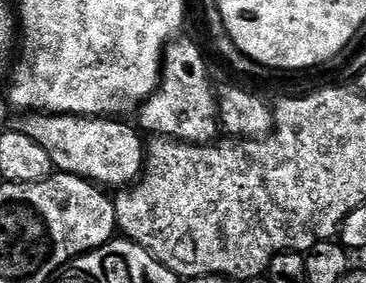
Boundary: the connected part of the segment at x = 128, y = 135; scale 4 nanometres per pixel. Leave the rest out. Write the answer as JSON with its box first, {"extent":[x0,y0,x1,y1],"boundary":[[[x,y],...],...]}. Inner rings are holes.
{"extent":[16,113,146,189],"boundary":[[[22,113],[17,118],[16,129],[45,149],[48,157],[52,157],[55,172],[89,179],[106,189],[126,189],[139,182],[146,161],[146,147],[144,139],[142,143],[143,136],[133,126],[117,123],[119,120],[114,117]]]}

